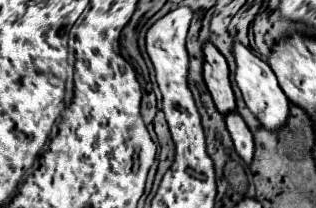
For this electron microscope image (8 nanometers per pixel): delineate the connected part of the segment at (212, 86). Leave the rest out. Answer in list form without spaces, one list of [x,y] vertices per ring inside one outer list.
[[[209,41],[203,45],[203,55],[205,55],[205,63],[203,63],[205,85],[213,97],[219,113],[225,115],[227,111],[235,109],[235,97],[233,97],[233,89],[231,89],[231,81],[229,81],[227,61],[219,53],[219,49]]]

